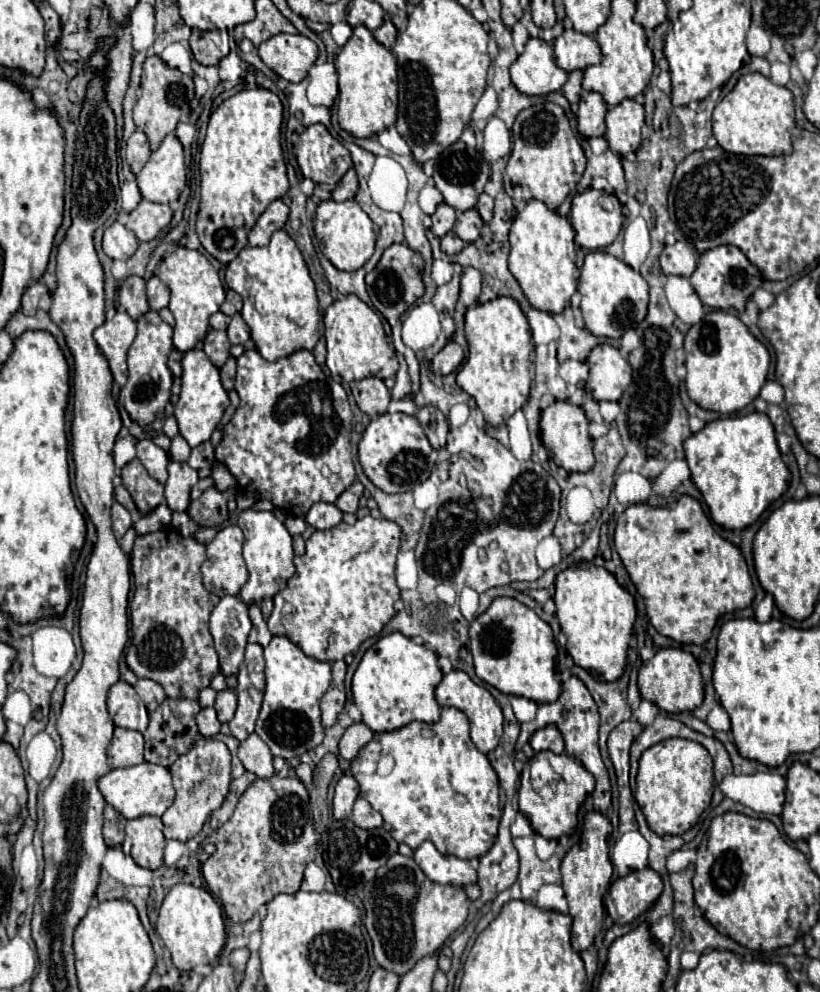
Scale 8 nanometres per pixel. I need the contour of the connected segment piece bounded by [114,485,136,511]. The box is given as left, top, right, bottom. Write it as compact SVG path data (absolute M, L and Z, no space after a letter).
M116 487L116 491L114 491L114 499L120 503L120 505L124 505L128 511L132 511L132 509L136 509L136 505L134 505L134 501L132 501L132 497L130 497L130 493L126 491L126 487Z

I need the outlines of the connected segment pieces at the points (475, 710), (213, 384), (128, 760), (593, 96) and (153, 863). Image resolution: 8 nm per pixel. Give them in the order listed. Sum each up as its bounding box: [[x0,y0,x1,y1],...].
[[436,671,502,753],[174,349,230,447],[108,729,144,767],[578,91,608,139],[121,817,166,869]]

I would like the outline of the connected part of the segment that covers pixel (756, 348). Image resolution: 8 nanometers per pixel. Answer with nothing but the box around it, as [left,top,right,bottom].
[684,311,770,415]

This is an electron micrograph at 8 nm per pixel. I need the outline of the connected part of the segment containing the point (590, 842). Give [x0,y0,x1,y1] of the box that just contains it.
[562,811,612,953]

